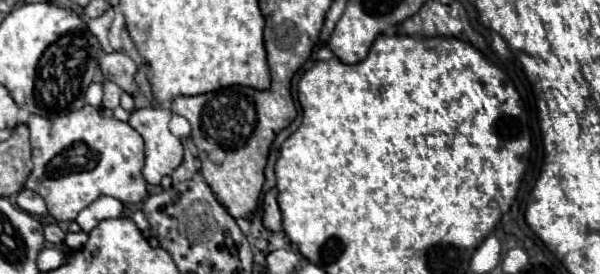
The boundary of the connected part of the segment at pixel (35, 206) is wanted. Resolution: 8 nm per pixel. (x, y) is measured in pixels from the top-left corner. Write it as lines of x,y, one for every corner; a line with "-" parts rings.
20,191
18,199
16,199
18,207
32,213
32,215
46,215
46,203
40,195
36,195
34,191

